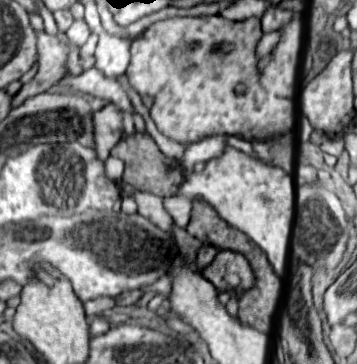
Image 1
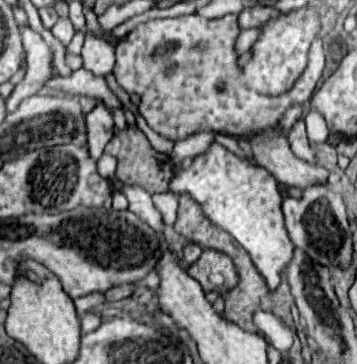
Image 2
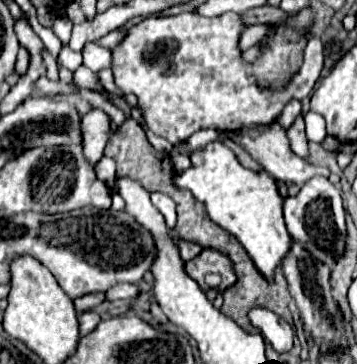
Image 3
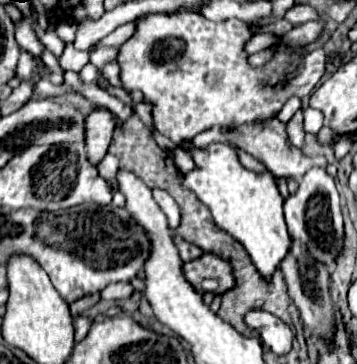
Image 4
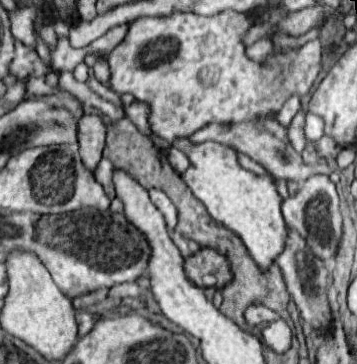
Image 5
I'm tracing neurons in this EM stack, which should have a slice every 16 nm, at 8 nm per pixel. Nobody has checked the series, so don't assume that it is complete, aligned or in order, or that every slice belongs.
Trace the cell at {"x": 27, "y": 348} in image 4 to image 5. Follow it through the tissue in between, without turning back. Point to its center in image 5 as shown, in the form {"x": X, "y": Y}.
{"x": 36, "y": 311}

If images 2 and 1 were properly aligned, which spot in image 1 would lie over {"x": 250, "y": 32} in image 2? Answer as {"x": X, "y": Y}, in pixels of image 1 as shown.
{"x": 273, "y": 34}

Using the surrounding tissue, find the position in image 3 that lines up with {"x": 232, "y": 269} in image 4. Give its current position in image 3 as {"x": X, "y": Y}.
{"x": 230, "y": 263}

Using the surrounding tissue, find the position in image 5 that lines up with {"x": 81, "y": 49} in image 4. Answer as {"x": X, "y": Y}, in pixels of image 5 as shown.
{"x": 75, "y": 48}

